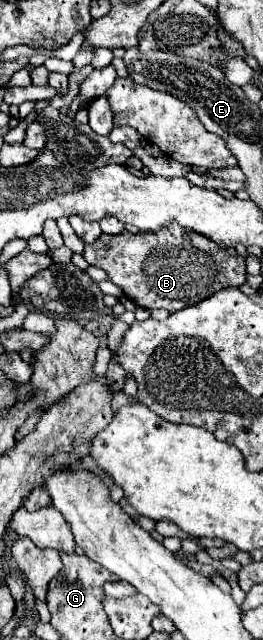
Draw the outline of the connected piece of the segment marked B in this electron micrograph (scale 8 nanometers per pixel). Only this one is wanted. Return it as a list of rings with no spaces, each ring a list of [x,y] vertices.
[[[176,222],[154,232],[102,234],[98,242],[84,246],[84,258],[90,266],[102,268],[108,280],[118,284],[138,306],[146,310],[164,308],[170,314],[194,306],[216,290],[240,286],[246,280],[244,258],[238,258],[234,248],[222,248],[202,234],[180,230]]]

